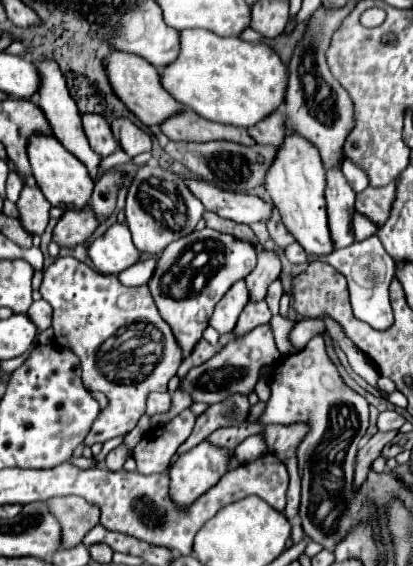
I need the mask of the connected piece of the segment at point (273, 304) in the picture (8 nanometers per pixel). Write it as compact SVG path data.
M279 279L275 280L275 282L269 286L269 292L267 292L267 296L265 296L265 302L269 304L272 315L279 314L280 299L283 293L283 286Z

